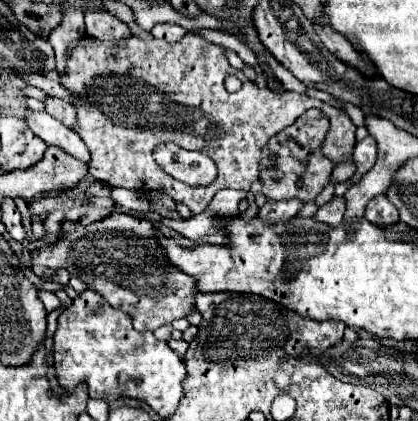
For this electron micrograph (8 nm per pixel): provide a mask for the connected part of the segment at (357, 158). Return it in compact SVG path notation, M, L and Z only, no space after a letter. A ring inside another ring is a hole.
M367 136L355 144L353 162L355 162L356 171L351 178L354 184L356 184L356 180L361 180L365 172L375 164L375 158L377 158L377 144L375 144L373 136Z

